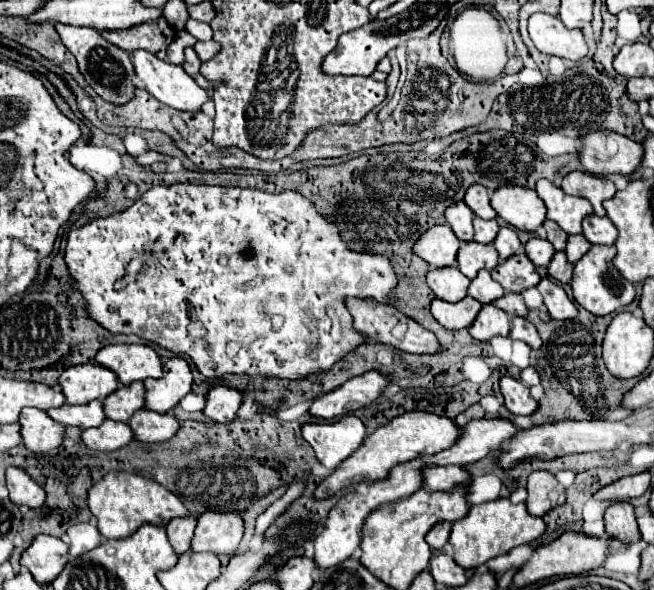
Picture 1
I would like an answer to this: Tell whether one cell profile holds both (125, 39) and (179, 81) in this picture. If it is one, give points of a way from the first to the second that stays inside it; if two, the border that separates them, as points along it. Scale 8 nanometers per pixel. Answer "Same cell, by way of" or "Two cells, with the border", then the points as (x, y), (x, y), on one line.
Two cells, with the border (130, 55), (137, 50), (147, 50), (147, 52), (151, 52), (151, 54), (154, 54), (161, 60), (166, 59)

